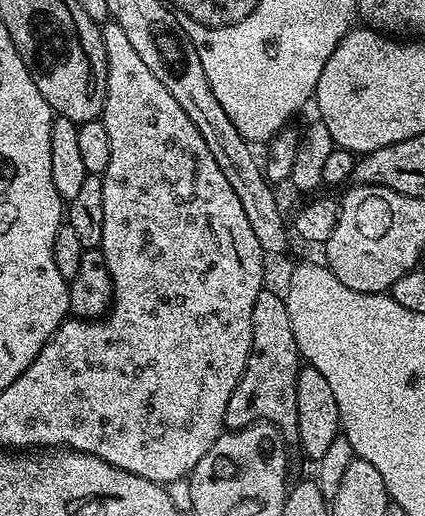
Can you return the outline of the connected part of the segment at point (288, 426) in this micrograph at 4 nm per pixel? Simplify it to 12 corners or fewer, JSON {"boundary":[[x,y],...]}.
{"boundary":[[285,297],[251,310],[247,366],[225,428],[265,420],[297,440],[303,366]]}

